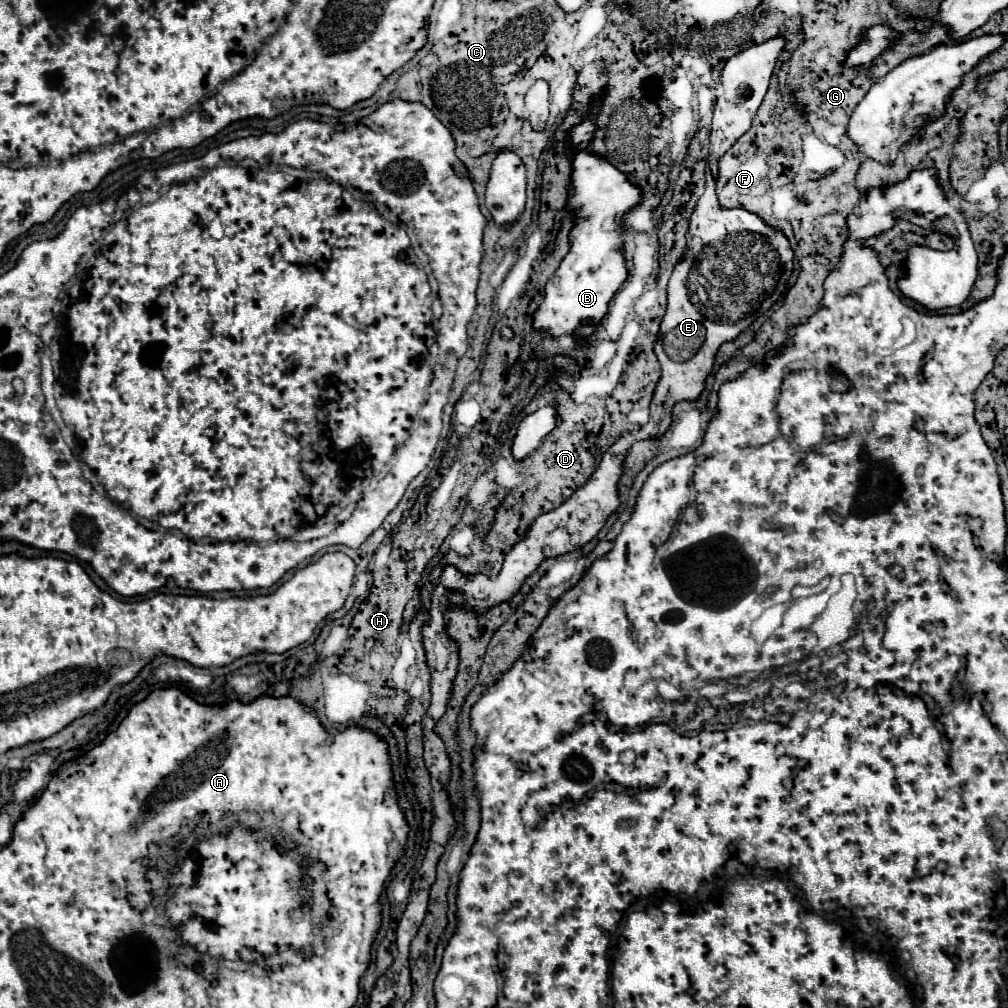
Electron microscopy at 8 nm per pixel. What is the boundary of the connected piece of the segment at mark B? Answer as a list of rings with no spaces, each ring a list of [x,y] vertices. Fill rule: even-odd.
[[[568,234],[570,252],[560,262],[558,270],[546,284],[542,304],[532,316],[534,330],[542,330],[554,338],[570,336],[578,340],[576,332],[584,322],[598,326],[608,310],[608,302],[628,278],[628,266],[624,258],[622,234]]]

